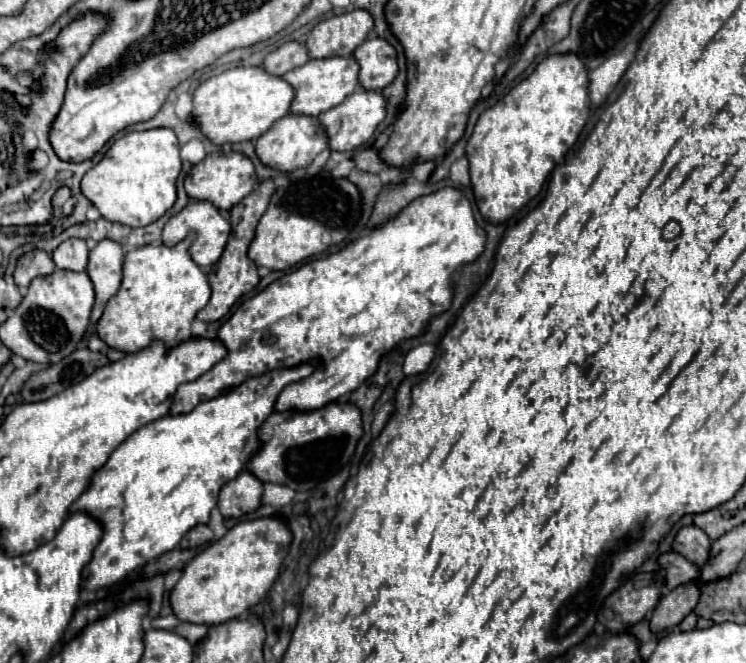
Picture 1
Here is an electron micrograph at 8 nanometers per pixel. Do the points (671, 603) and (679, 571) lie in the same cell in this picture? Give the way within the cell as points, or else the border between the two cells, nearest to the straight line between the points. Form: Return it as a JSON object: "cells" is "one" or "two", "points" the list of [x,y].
{"cells":"two","points":[[665,591],[673,590],[680,584],[685,584],[691,582],[692,580],[697,581]]}

